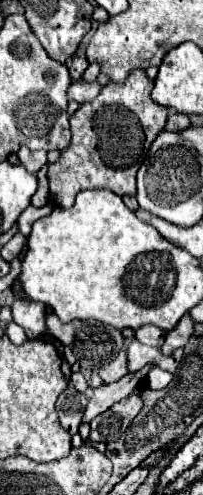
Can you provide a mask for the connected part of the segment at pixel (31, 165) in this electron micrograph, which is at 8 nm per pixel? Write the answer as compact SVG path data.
M22 145L20 151L18 151L18 159L28 171L36 173L46 165L46 151L42 151L42 149L40 151L30 151L26 145Z

